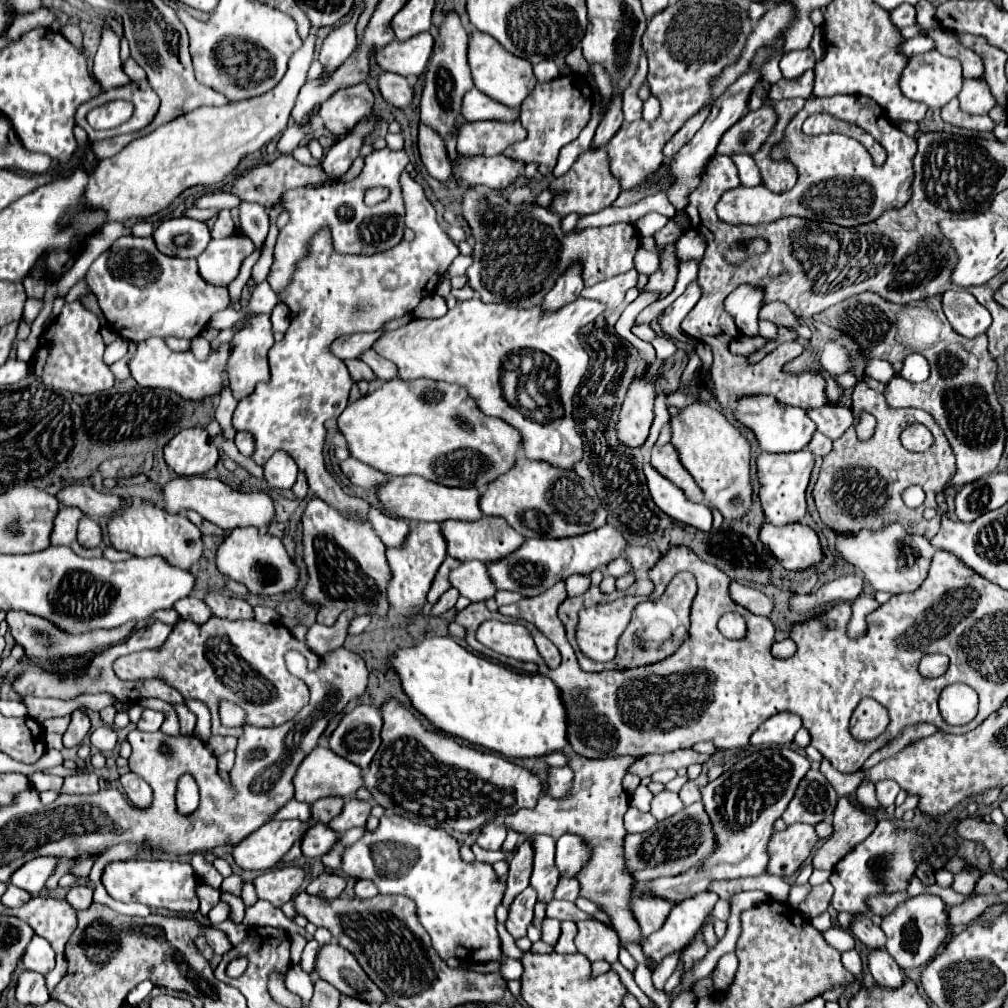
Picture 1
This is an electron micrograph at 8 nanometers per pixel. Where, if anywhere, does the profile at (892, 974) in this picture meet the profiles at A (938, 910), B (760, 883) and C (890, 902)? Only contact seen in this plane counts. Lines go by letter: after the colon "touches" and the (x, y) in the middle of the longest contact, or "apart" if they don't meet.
A: touches (894, 958)
B: apart
C: apart

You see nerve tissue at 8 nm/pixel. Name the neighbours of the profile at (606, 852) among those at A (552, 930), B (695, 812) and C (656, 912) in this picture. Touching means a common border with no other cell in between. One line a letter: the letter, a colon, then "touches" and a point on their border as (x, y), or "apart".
A: apart
B: touches (624, 860)
C: touches (634, 918)

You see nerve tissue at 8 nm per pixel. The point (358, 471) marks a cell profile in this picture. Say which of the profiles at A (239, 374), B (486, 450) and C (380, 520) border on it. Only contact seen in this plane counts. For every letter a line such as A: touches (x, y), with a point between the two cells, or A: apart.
A: apart
B: touches (365, 463)
C: apart

